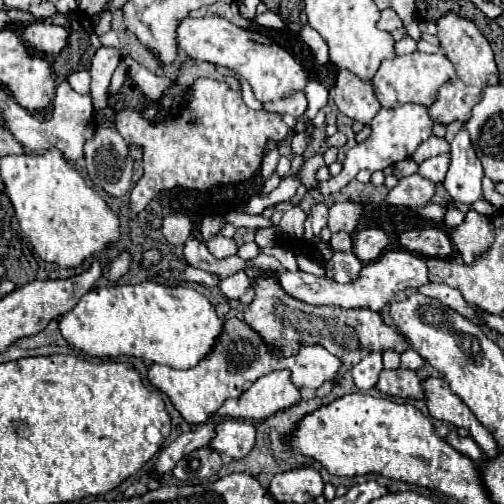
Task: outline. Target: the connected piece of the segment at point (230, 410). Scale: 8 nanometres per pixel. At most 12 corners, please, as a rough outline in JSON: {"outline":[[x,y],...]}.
{"outline":[[290,370],[258,378],[218,414],[258,420],[300,402]]}

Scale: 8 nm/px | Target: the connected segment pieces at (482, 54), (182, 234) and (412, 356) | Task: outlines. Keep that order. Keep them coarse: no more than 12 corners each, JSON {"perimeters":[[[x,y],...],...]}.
{"perimeters":[[[444,14],[438,40],[456,76],[428,108],[466,122],[488,84],[494,52],[474,22]],[[182,214],[162,222],[162,234],[170,246],[184,246],[192,222]],[[408,348],[400,354],[400,368],[420,370],[424,358]]]}

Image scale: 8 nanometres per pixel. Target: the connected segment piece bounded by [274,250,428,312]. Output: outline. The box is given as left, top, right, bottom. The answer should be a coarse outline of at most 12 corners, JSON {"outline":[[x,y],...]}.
{"outline":[[382,252],[358,278],[274,272],[288,296],[314,306],[370,308],[428,282],[424,258]]}

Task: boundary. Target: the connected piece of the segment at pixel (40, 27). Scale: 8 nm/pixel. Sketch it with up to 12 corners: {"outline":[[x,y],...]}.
{"outline":[[36,22],[22,38],[40,52],[58,54],[68,32],[56,24]]}

